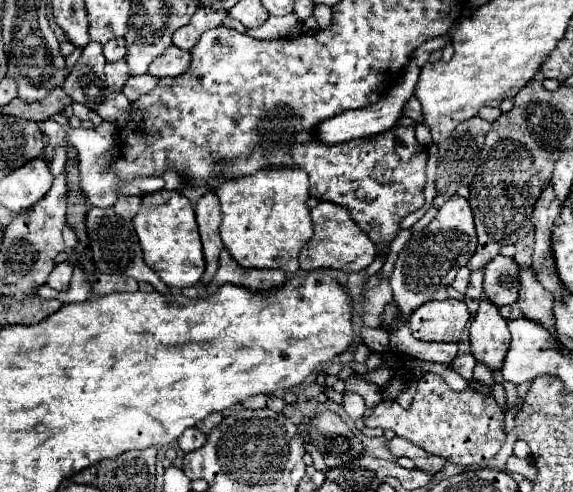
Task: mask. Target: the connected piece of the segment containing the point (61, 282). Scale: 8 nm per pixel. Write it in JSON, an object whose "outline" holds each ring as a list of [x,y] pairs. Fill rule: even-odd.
{"outline":[[[68,261],[56,263],[54,269],[52,269],[52,273],[50,273],[50,277],[48,277],[48,281],[46,281],[46,285],[52,287],[52,289],[56,289],[56,291],[66,291],[68,285],[70,285],[72,269],[74,269],[74,267],[72,267],[72,263],[68,263]]]}

